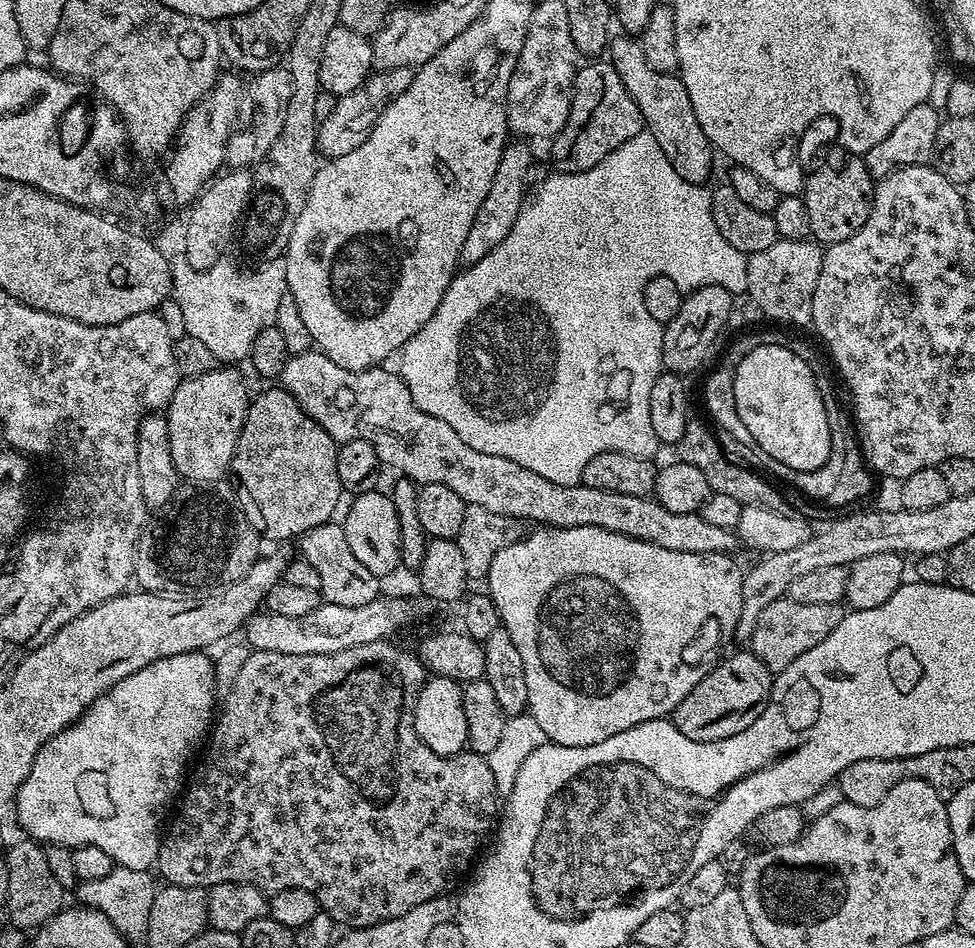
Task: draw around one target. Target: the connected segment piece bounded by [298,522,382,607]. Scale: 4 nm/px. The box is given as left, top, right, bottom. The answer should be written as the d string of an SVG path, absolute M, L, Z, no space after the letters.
M329 522L322 526L314 526L310 531L299 537L299 555L314 570L318 570L318 575L322 586L319 595L325 601L334 606L364 607L370 602L374 602L382 595L381 577L374 575L358 558L354 558L354 550L350 550L350 542L346 542L343 523Z

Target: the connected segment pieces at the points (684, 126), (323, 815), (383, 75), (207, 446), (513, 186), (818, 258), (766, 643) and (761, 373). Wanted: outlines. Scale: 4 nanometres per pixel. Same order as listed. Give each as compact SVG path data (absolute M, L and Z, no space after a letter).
M628 34L613 35L606 49L606 56L614 70L618 70L622 86L626 86L630 98L634 98L644 120L644 128L652 135L654 142L662 146L662 154L670 158L670 166L678 170L678 178L691 184L707 185L708 175L712 172L714 149L708 143L702 126L698 126L694 106L690 106L690 94L686 94L686 86L679 75L654 70L654 66L646 62L646 54L639 39Z
M382 639L332 654L253 651L248 655L238 678L234 678L234 686L223 697L218 719L206 744L208 753L200 765L195 765L196 773L194 768L183 789L180 809L178 804L176 817L174 812L160 841L155 867L160 868L168 884L205 890L213 888L215 884L249 884L265 894L291 888L310 890L323 912L330 914L337 925L351 930L398 918L414 906L422 906L422 902L433 900L447 889L444 887L468 863L471 865L477 859L476 851L485 847L484 839L487 836L489 839L498 820L498 791L494 773L487 759L476 752L465 750L457 756L434 754L434 750L430 750L430 746L418 738L418 730L414 730L414 706L426 679L426 669L415 651L407 652L392 643L396 642Z
M381 68L373 71L364 84L358 86L358 90L339 97L333 112L319 121L316 129L319 155L324 158L341 156L350 154L350 150L355 150L357 146L362 146L362 142L370 138L370 130L374 130L382 110L386 110L386 106L394 98L398 98L398 94L406 94L406 86L410 86L413 75L413 69L410 68Z
M217 366L206 374L189 376L181 379L180 385L174 390L174 398L168 403L166 415L170 430L170 454L174 458L174 466L181 477L197 480L200 486L208 486L213 482L220 482L231 469L232 459L238 446L240 431L248 413L250 391L240 381L240 376L232 366Z
M509 142L504 145L502 158L498 158L498 170L494 170L494 182L490 182L490 190L486 190L486 198L482 198L482 206L478 206L478 214L474 218L470 231L466 233L466 242L462 242L460 259L465 265L477 264L506 234L510 234L520 209L526 203L524 187L528 184L528 171L532 168L532 148L528 142Z
M777 239L770 250L758 250L748 256L748 290L747 295L764 311L770 321L777 320L780 324L797 324L800 328L808 328L812 322L814 310L814 286L818 286L818 274L822 274L822 258L824 248L819 243L807 240Z
M783 598L771 602L762 614L758 615L757 625L754 626L750 639L750 650L773 674L786 670L794 658L806 654L806 650L818 646L834 626L838 626L842 615L840 604L830 606L809 606L802 602Z
M767 342L742 358L734 374L734 401L757 449L782 462L785 470L816 472L830 458L830 427L822 394L810 366L787 343Z

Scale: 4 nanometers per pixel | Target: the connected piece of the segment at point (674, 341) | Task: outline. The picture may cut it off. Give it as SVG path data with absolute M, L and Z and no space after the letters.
M702 286L684 296L678 314L663 325L662 358L667 371L677 374L692 372L707 358L712 343L719 338L720 331L725 331L733 299L733 293L722 290L722 286Z

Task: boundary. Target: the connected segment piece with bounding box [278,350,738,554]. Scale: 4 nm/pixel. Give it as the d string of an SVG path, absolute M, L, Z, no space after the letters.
M309 350L298 354L297 356L289 355L285 362L284 369L278 377L279 383L289 394L296 399L298 406L302 406L302 410L310 418L314 418L314 422L318 422L318 426L322 426L322 430L326 430L326 434L330 434L330 438L337 442L346 440L365 440L370 442L378 450L378 458L381 465L392 468L397 468L400 471L401 477L416 481L417 485L422 484L445 484L450 486L450 490L454 490L454 494L458 494L463 498L465 504L477 504L482 506L482 510L490 510L490 514L502 514L508 516L511 520L521 522L529 522L533 520L533 525L547 526L550 528L573 528L574 526L598 526L602 530L614 530L616 534L626 534L630 538L638 538L642 542L650 542L654 546L662 546L666 550L682 550L682 554L710 554L711 552L722 552L732 554L731 552L738 547L738 537L731 528L723 528L722 526L714 526L710 522L706 522L706 518L702 518L699 512L691 512L690 514L674 514L674 510L666 510L666 506L659 504L654 498L646 496L635 496L634 494L614 494L610 490L594 490L590 486L586 486L583 482L578 484L559 484L558 482L550 482L546 478L541 478L539 474L534 474L534 470L526 470L526 466L518 466L518 462L510 462L510 458L502 458L498 454L482 454L482 450L474 450L474 446L466 446L466 442L462 442L462 438L458 438L458 434L451 426L446 426L446 422L442 422L442 418L434 418L434 414L426 414L426 410L422 410L414 402L414 398L410 398L410 390L406 386L406 382L395 371L387 372L387 367L377 366L374 368L363 368L357 372L346 370L346 366L338 366L338 362L334 362L330 357L319 350Z

